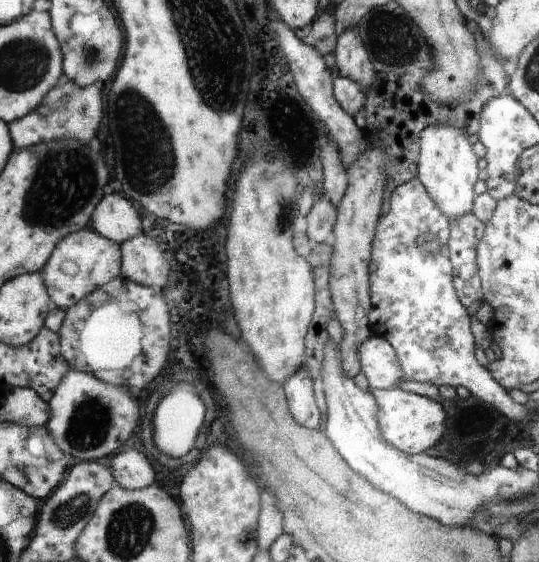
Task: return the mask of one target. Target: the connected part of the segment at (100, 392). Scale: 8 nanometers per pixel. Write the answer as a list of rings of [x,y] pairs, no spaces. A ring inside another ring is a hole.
[[[79,370],[66,371],[48,405],[51,418],[45,428],[59,450],[78,461],[117,454],[139,420],[139,404],[125,386],[105,384],[93,374]]]

